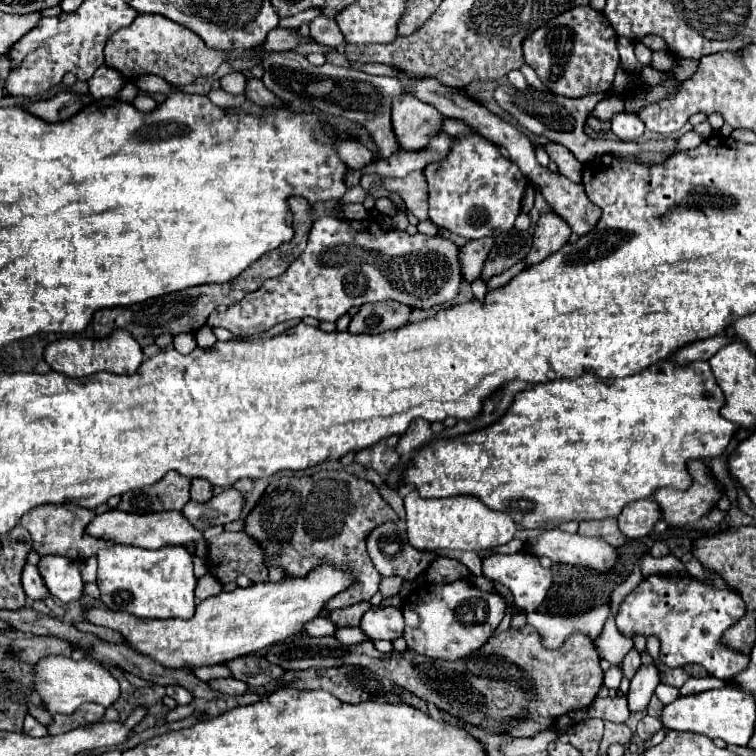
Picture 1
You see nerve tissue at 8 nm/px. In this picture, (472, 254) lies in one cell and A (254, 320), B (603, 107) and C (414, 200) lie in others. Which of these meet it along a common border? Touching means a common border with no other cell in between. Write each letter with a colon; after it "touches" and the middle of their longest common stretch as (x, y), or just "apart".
A: touches (459, 264)
B: apart
C: apart

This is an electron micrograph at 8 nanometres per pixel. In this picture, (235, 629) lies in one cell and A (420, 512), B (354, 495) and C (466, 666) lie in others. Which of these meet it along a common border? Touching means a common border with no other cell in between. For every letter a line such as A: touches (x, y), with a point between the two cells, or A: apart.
A: apart
B: touches (336, 567)
C: touches (282, 641)

